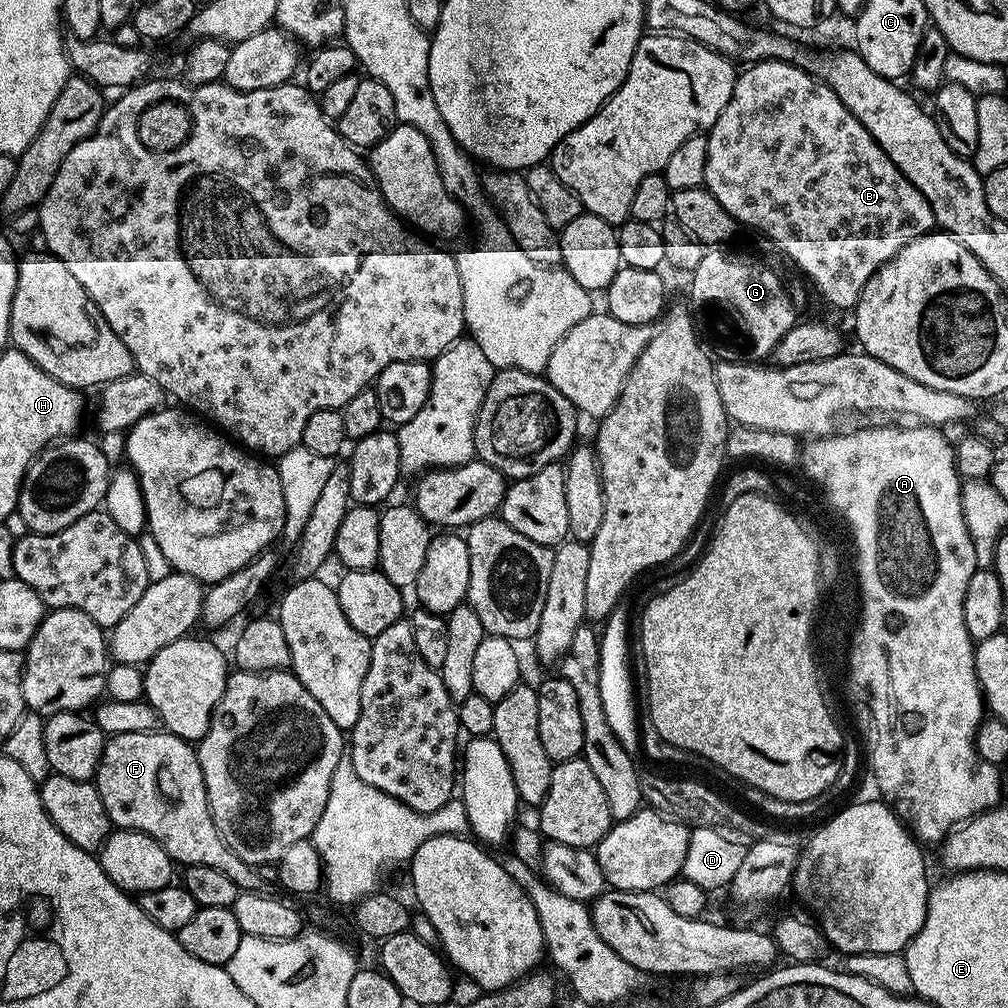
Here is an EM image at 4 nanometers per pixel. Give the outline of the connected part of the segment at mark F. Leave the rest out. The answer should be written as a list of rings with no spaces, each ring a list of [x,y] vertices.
[[[167,730],[108,736],[104,742],[100,764],[96,767],[94,783],[102,798],[102,806],[106,806],[106,814],[117,829],[129,828],[154,838],[154,842],[158,842],[177,865],[214,866],[214,870],[222,870],[222,874],[226,874],[226,878],[230,878],[237,889],[245,892],[265,891],[266,882],[258,878],[255,867],[238,858],[238,854],[234,854],[234,850],[226,846],[214,826],[214,818],[210,814],[206,798],[206,782],[202,778],[202,766],[196,757],[195,747],[189,741],[178,738]]]

